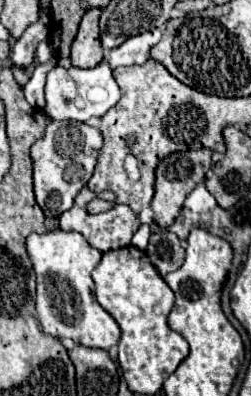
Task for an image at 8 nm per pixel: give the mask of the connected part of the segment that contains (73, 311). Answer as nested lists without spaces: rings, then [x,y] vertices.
[[[63,230],[29,234],[25,248],[37,274],[37,314],[43,332],[59,340],[71,338],[89,348],[109,350],[115,346],[121,338],[121,330],[95,300],[95,282],[91,278],[93,268],[101,260],[101,252],[95,250],[79,232]]]

